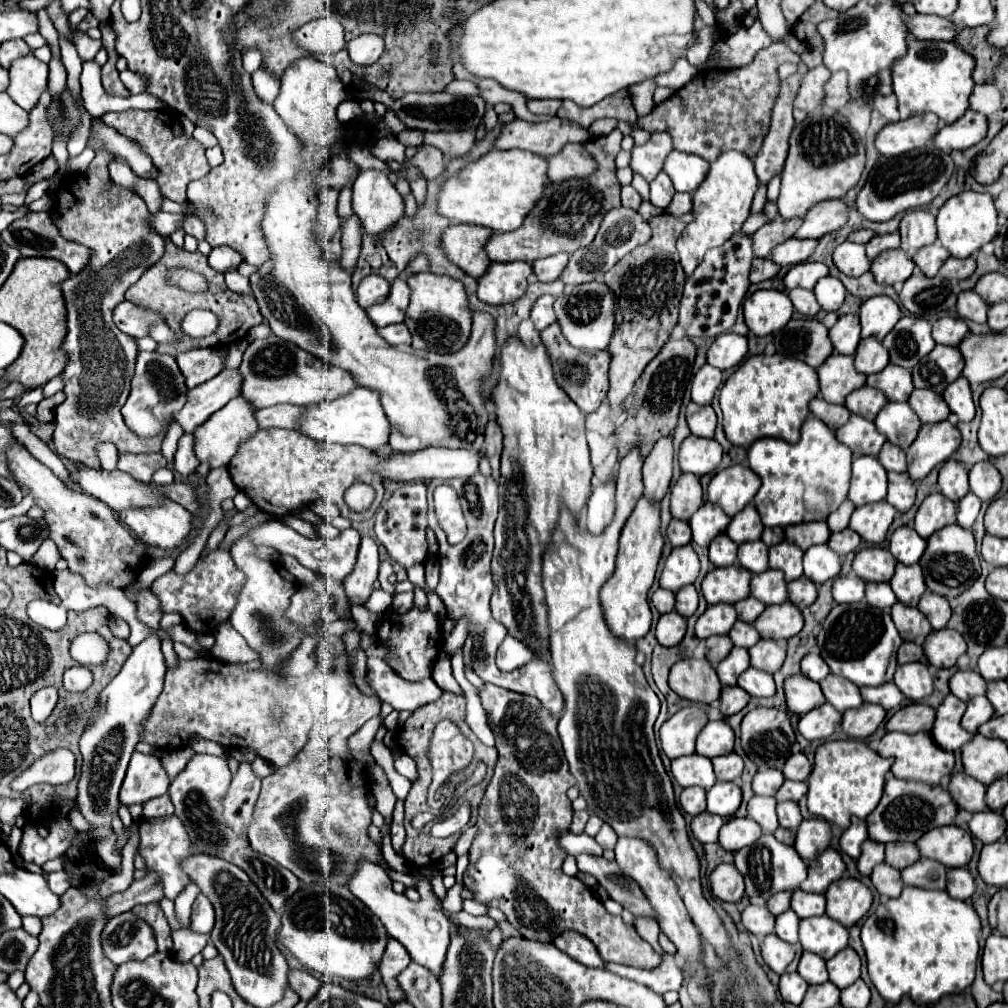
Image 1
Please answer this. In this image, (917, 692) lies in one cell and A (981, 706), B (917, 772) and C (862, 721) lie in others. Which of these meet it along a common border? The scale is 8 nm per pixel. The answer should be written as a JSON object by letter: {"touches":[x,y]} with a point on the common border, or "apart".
{"A":"apart","B":"apart","C":"apart"}

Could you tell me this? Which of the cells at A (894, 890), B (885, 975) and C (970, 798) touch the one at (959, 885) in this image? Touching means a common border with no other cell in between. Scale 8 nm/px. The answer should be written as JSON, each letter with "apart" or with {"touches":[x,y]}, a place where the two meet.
{"A":"apart","B":{"touches":[956,898]},"C":"apart"}

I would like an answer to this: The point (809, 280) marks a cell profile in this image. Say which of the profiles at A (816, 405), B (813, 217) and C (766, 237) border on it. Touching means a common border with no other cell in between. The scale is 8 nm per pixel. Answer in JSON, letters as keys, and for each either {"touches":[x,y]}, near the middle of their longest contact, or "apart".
{"A":"apart","B":"apart","C":"apart"}

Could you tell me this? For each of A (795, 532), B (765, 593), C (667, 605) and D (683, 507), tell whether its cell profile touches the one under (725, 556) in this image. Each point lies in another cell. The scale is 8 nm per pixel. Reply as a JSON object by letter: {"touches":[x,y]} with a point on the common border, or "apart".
{"A":"apart","B":"apart","C":"apart","D":"apart"}

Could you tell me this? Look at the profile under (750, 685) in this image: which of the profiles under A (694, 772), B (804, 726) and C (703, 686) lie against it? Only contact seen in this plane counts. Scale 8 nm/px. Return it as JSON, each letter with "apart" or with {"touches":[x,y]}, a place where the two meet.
{"A":"apart","B":"apart","C":"apart"}

